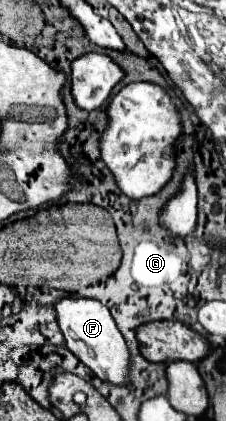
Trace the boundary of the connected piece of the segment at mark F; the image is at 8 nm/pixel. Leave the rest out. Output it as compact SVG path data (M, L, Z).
M64 296L58 302L54 302L54 312L58 326L64 334L66 348L82 362L86 364L98 378L114 384L124 384L128 378L128 364L130 354L126 340L116 328L114 318L110 316L110 310L92 298L70 298Z

